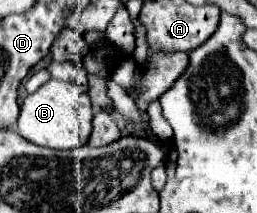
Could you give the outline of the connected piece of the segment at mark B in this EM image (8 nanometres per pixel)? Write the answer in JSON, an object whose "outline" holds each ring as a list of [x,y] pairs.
{"outline":[[[51,79],[39,91],[25,97],[17,119],[17,131],[21,137],[39,147],[71,151],[87,143],[91,135],[91,119],[93,119],[93,109],[89,95],[81,93],[73,83]]]}

